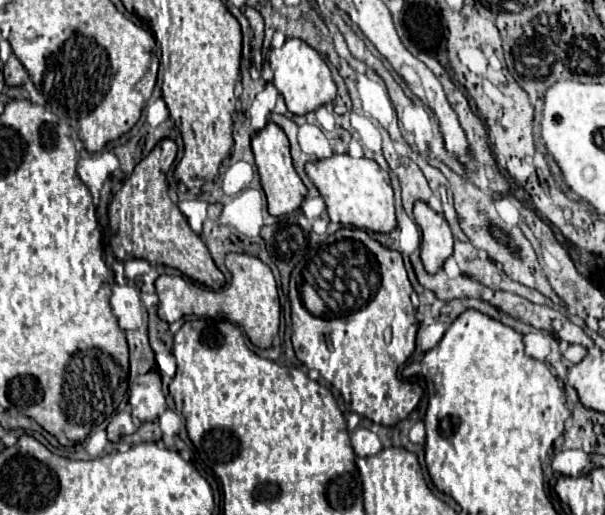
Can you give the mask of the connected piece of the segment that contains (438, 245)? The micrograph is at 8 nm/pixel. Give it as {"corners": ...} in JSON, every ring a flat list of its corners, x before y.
{"corners":[[426,202,414,204,414,218,422,230,422,262,428,274,436,274,448,256,452,256,454,236,442,214,434,212]]}

